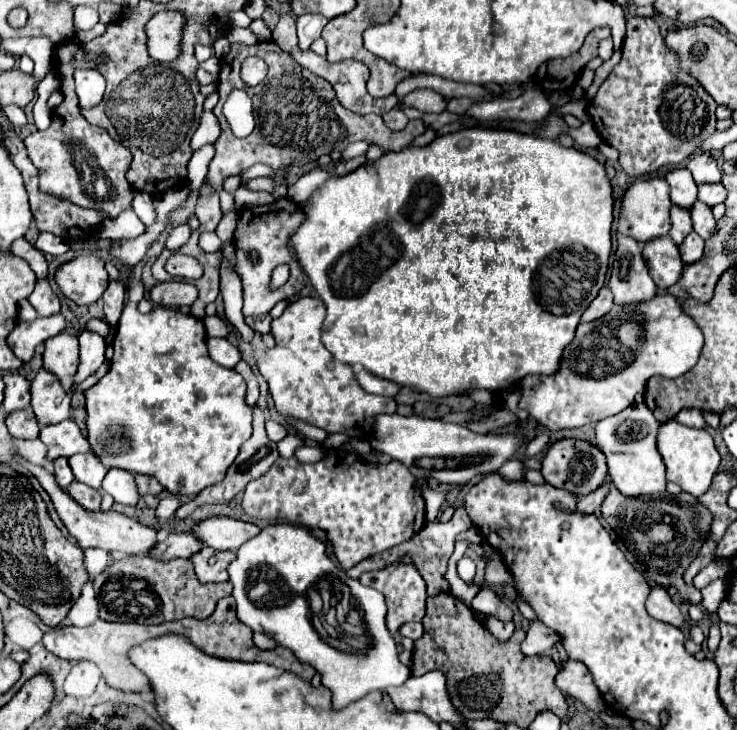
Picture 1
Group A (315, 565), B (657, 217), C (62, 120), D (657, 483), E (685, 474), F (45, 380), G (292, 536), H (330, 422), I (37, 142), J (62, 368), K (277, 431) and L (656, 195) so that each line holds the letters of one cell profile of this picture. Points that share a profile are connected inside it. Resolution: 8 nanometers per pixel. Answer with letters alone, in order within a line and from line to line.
A G
B L
C I
D
E
F
H
J
K

